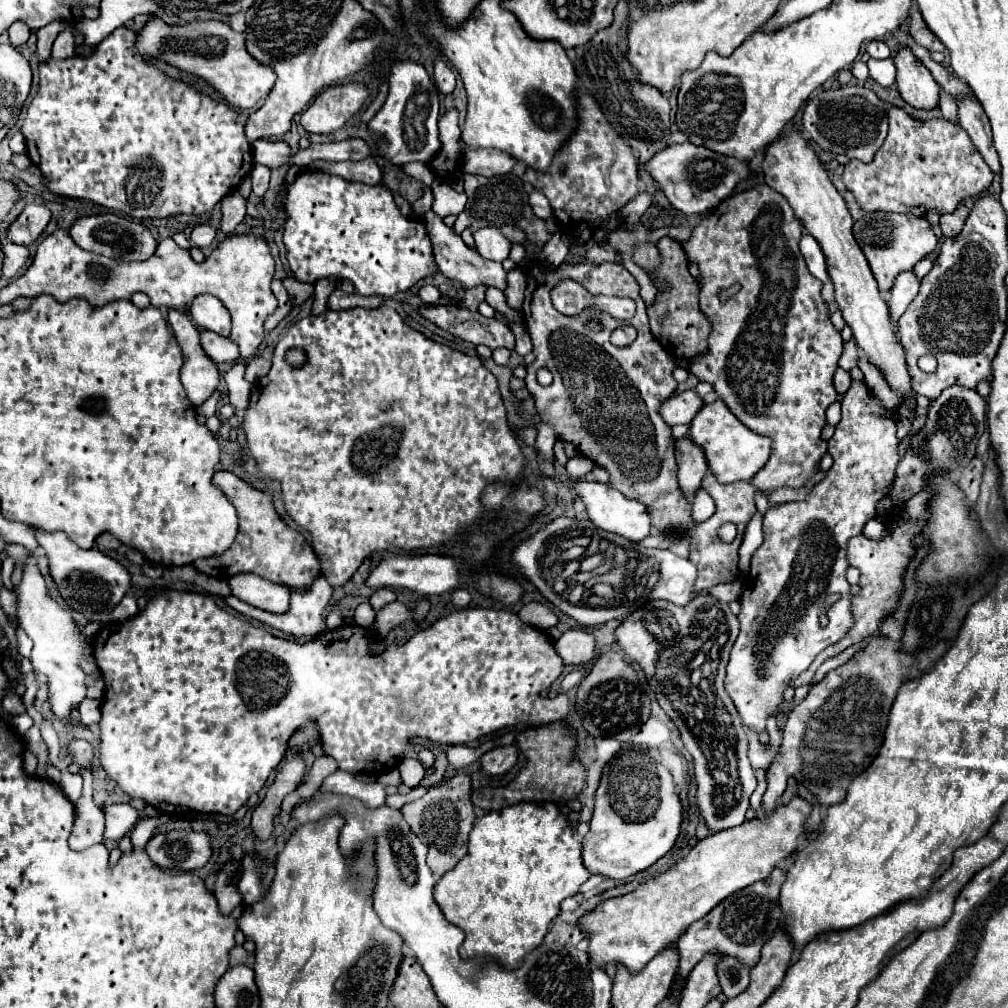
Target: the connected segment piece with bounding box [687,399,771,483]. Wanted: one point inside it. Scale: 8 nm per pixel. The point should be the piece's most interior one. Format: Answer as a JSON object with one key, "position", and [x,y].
{"position":[733,452]}

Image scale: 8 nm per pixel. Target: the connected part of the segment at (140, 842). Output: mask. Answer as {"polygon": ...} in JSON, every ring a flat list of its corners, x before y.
{"polygon":[[139,819,131,831,131,843,135,849,147,847,149,839,153,837,153,829,159,825,159,819]]}

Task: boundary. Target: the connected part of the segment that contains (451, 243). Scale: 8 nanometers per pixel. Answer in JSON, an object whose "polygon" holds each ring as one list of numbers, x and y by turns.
{"polygon":[[429,212,429,218,425,219,425,226,429,239,433,243,433,255,435,255,435,261,437,261,437,267,439,271,453,279,453,281,459,281,465,289,473,289,473,287,497,287,503,291,505,287,505,269,501,267,501,263,495,263,495,261,489,261,489,259,483,259,473,247,465,245,465,241,461,239,461,235,455,235,453,227,447,227,443,223,443,219,433,212]]}

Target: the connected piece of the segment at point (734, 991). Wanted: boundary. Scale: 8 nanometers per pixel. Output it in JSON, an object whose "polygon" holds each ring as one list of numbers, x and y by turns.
{"polygon":[[723,955,717,961,717,977,727,997,735,997,749,985,749,967,731,955]]}

